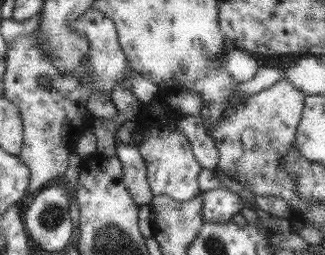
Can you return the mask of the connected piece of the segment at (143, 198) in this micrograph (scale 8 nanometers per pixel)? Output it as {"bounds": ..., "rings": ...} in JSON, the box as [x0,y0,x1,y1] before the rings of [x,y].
{"bounds":[116,141,155,208],"rings":[[[117,141],[116,157],[124,165],[124,183],[138,208],[149,206],[155,197],[148,184],[146,160],[136,146],[124,145]]]}

